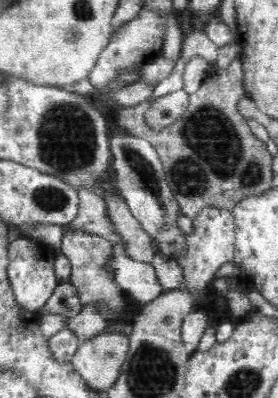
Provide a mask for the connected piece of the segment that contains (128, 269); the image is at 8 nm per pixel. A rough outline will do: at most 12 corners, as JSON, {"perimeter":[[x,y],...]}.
{"perimeter":[[112,257],[115,281],[141,304],[165,292],[151,263]]}

